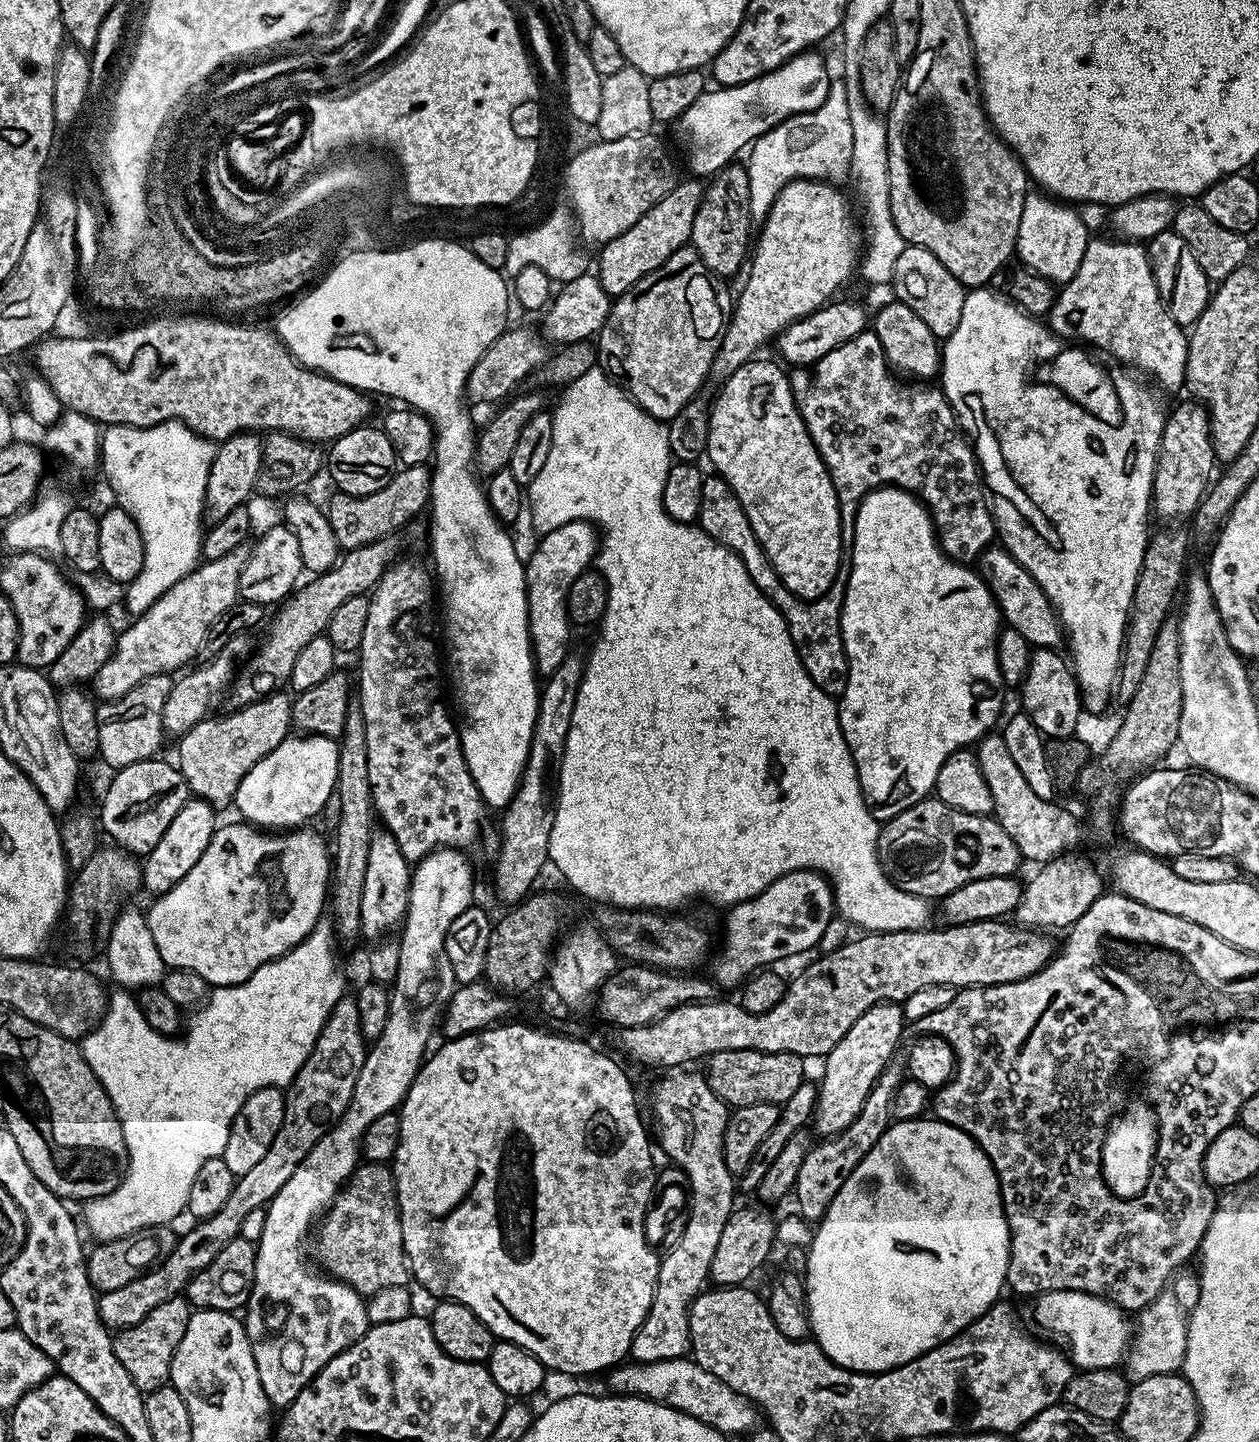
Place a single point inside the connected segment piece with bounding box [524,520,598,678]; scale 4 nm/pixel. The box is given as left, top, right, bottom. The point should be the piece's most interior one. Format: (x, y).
(568, 550)

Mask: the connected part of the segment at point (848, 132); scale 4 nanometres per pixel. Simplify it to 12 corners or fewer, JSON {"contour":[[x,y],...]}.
{"contour":[[843,79],[821,109],[753,141],[754,220],[792,180],[846,180],[853,130]]}

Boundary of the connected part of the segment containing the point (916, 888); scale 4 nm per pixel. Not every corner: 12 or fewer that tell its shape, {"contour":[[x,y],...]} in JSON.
{"contour":[[922,799],[881,827],[897,888],[946,897],[1013,875],[1018,846],[991,815]]}

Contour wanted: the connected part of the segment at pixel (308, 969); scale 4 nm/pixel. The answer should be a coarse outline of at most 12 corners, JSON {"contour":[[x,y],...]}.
{"contour":[[331,923],[184,1040],[116,990],[82,1041],[128,1166],[97,1241],[168,1226],[346,994]]}

